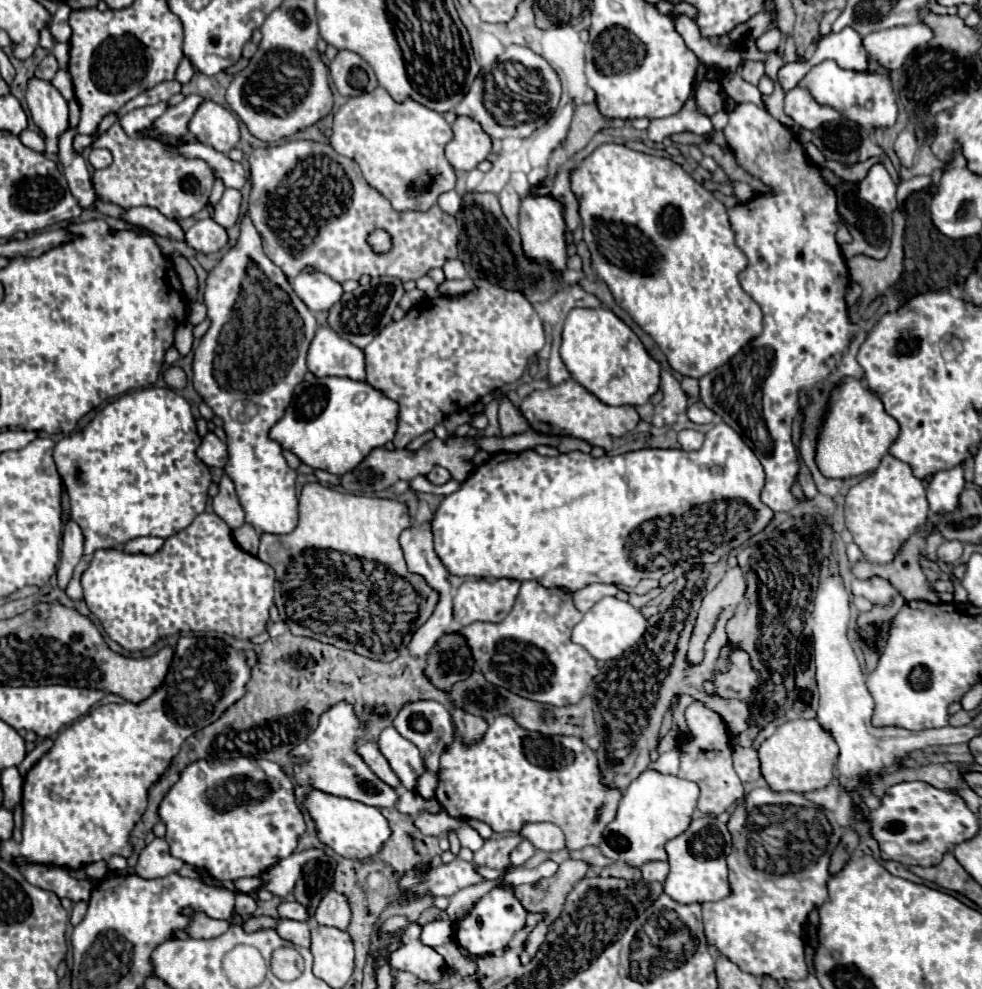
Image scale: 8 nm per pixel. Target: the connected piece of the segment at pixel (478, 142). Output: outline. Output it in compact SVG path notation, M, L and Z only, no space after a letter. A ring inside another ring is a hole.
M458 116L452 124L454 138L446 146L446 158L456 170L472 170L490 154L490 136L470 116Z

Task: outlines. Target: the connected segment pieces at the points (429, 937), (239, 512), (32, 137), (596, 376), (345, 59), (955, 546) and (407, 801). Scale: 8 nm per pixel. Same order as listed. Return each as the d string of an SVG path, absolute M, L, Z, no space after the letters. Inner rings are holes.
M436 920L422 928L422 942L432 948L436 948L444 942L452 942L452 940L456 940L452 920Z
M222 474L220 480L220 492L214 496L214 512L230 526L230 528L238 528L244 524L244 510L240 506L240 500L236 496L236 488L234 482Z
M24 130L24 134L20 134L20 142L34 152L44 152L44 138L32 130Z
M574 308L564 324L560 356L572 378L610 406L646 404L660 388L660 364L630 326L608 308Z
M340 50L340 52L336 54L336 58L332 60L332 64L330 64L330 74L332 74L334 86L338 88L338 92L340 92L342 96L358 96L358 94L362 94L362 92L366 90L366 88L362 88L360 84L354 86L354 84L350 82L350 76L352 76L352 74L356 76L358 70L364 70L364 72L366 72L366 76L368 76L366 82L376 82L374 70L370 68L370 64L368 64L368 62L364 64L364 58L358 56L356 52Z
M946 540L938 548L938 558L946 564L958 562L962 558L962 554L964 554L964 546L962 546L962 542L956 542L956 540Z
M398 788L398 794L400 794L400 802L396 804L396 808L404 814L412 814L412 816L418 816L422 812L430 812L430 814L438 814L442 812L442 806L434 800L434 798L422 798L420 794L416 792L408 792L404 788Z

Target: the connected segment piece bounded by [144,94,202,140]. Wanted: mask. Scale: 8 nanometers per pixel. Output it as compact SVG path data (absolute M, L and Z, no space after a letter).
M196 94L186 96L180 104L170 106L158 120L154 120L152 126L148 130L144 130L144 136L150 136L150 138L166 136L170 140L178 140L182 134L188 132L188 120L192 118L192 114L200 106L200 102L202 102L202 98Z

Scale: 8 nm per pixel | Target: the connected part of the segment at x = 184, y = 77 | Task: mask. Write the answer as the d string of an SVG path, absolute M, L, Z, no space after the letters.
M182 58L180 66L178 66L178 70L176 70L176 80L178 80L180 84L186 84L186 82L192 78L192 74L194 74L192 64L190 64L186 58Z

